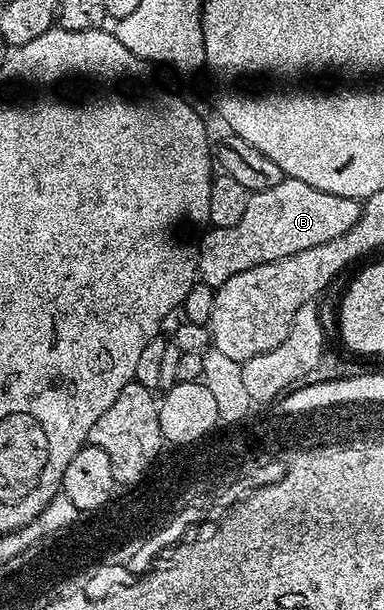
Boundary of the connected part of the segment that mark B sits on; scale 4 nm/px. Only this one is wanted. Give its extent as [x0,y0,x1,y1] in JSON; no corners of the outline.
[196,177,361,288]

